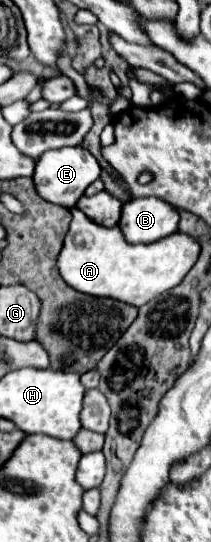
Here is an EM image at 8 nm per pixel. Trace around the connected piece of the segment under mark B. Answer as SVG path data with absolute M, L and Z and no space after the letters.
M136 198L124 204L120 230L130 244L148 244L178 230L180 214L170 202L160 198Z

